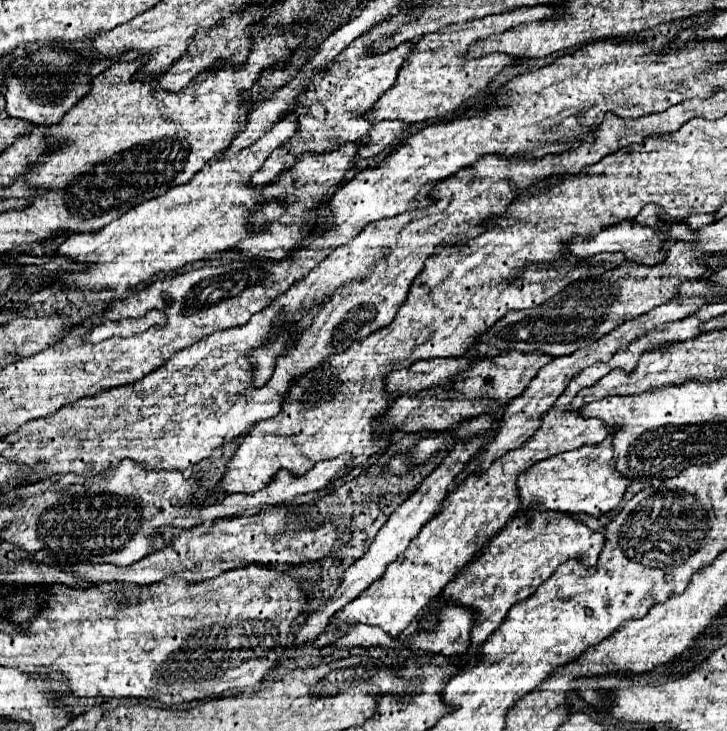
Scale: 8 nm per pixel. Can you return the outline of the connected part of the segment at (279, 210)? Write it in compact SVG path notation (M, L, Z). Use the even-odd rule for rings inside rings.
M268 202L266 206L264 206L264 214L266 214L266 218L268 220L276 220L276 218L280 218L282 214L286 212L286 206L282 206L280 202Z

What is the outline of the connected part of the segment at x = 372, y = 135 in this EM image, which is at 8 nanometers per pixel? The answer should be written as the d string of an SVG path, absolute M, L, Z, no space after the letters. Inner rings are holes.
M378 122L372 126L372 130L368 132L366 138L360 140L360 152L358 158L370 158L370 156L378 156L384 150L394 150L396 144L400 144L398 136L408 128L406 122Z

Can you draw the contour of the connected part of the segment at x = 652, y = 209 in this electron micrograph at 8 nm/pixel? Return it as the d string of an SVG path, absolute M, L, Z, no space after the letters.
M644 206L642 208L642 214L638 214L638 220L634 220L634 222L638 222L638 224L642 224L642 226L654 226L654 224L658 224L658 214L662 212L662 208L660 206Z

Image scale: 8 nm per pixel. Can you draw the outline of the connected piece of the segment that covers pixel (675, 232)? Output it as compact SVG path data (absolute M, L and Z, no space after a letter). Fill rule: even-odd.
M676 224L676 226L672 226L672 230L668 232L668 236L672 240L694 240L696 232L690 230L686 224Z

